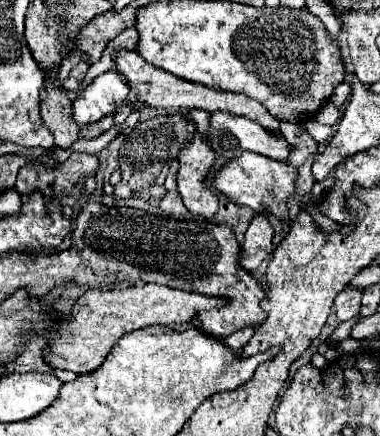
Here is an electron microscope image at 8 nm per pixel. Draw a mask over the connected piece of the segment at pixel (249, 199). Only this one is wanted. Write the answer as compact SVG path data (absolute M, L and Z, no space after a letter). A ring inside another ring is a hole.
M243 152L239 158L227 162L213 176L213 186L221 194L225 194L229 202L237 206L247 206L257 214L263 212L263 214L273 214L277 218L289 220L285 200L295 190L295 178L297 178L297 170L293 166L277 160L267 160L267 156L259 156L255 152Z

